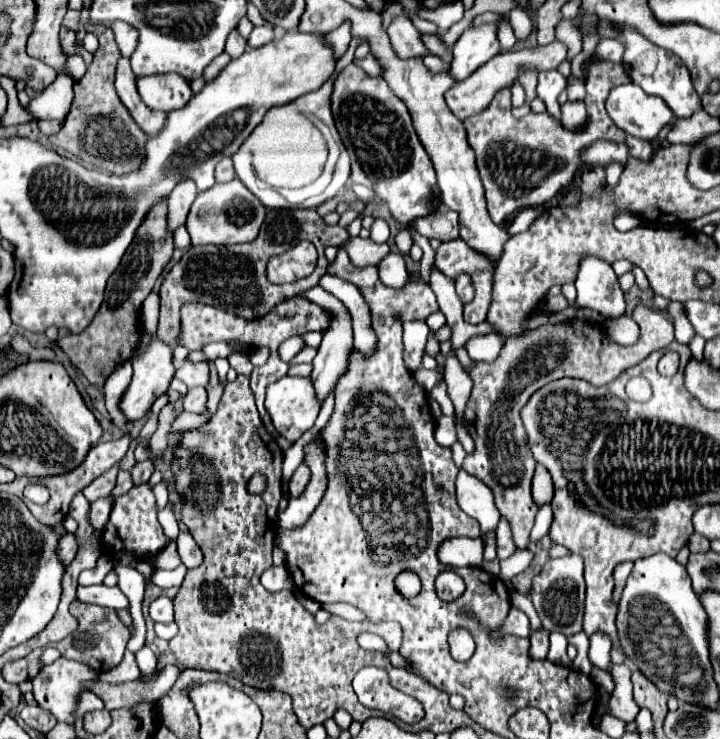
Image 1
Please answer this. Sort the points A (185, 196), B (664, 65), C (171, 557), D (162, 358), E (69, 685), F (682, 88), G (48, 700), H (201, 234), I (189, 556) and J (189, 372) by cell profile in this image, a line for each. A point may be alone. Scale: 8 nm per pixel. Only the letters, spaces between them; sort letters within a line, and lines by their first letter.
A
B F
C
D
E G
H
I
J

